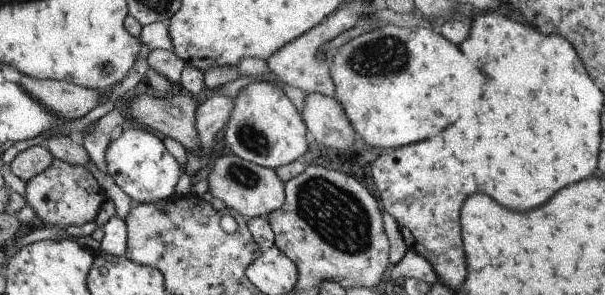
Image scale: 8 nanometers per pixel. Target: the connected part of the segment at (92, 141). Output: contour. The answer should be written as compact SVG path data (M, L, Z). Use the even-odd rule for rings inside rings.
M120 108L114 109L93 124L90 124L86 133L81 134L81 144L88 152L89 159L97 165L100 171L107 173L107 163L105 151L109 146L110 133L118 125L127 125L124 115Z

